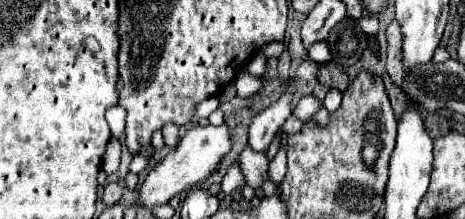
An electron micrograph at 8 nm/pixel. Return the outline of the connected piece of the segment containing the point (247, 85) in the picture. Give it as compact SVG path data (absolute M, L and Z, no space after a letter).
M240 74L232 84L236 86L238 96L242 96L242 98L252 98L262 92L262 78L258 78L258 76Z

